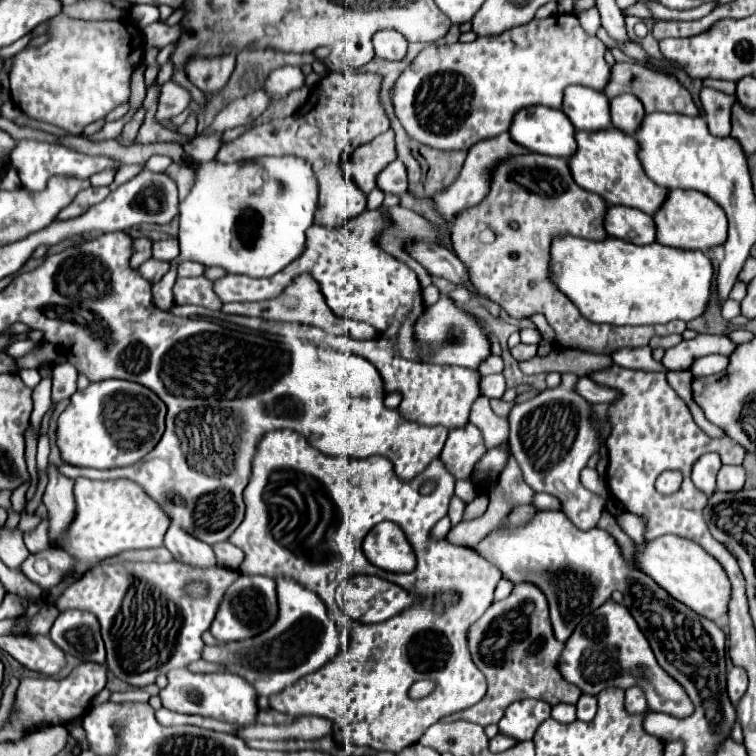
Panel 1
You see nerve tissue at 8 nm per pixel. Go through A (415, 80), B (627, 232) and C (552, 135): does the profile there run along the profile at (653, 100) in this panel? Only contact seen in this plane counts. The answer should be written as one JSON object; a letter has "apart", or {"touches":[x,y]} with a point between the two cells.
{"A":{"touches":[610,80]},"B":"apart","C":"apart"}

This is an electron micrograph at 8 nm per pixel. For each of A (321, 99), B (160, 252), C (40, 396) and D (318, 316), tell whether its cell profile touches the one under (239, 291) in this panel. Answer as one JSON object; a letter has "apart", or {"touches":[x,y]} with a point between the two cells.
{"A":{"touches":[342,225]},"B":"apart","C":"apart","D":{"touches":[323,297]}}

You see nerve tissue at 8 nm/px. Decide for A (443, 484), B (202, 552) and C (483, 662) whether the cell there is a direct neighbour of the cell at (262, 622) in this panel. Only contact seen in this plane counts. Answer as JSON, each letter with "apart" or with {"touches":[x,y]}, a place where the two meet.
{"A":{"touches":[259,574]},"B":"apart","C":"apart"}

